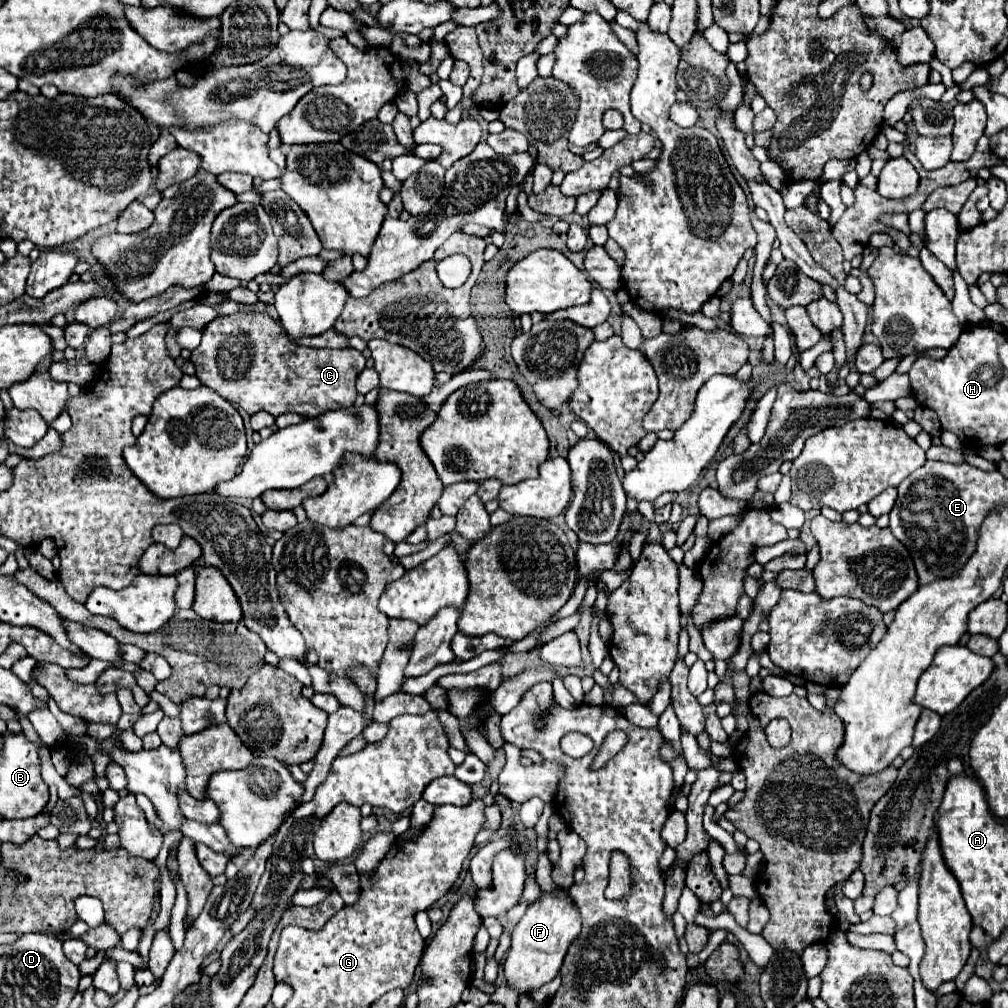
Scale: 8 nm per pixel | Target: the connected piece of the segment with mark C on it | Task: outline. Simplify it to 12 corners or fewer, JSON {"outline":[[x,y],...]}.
{"outline":[[269,315],[213,319],[195,377],[245,413],[355,403],[365,357]]}

